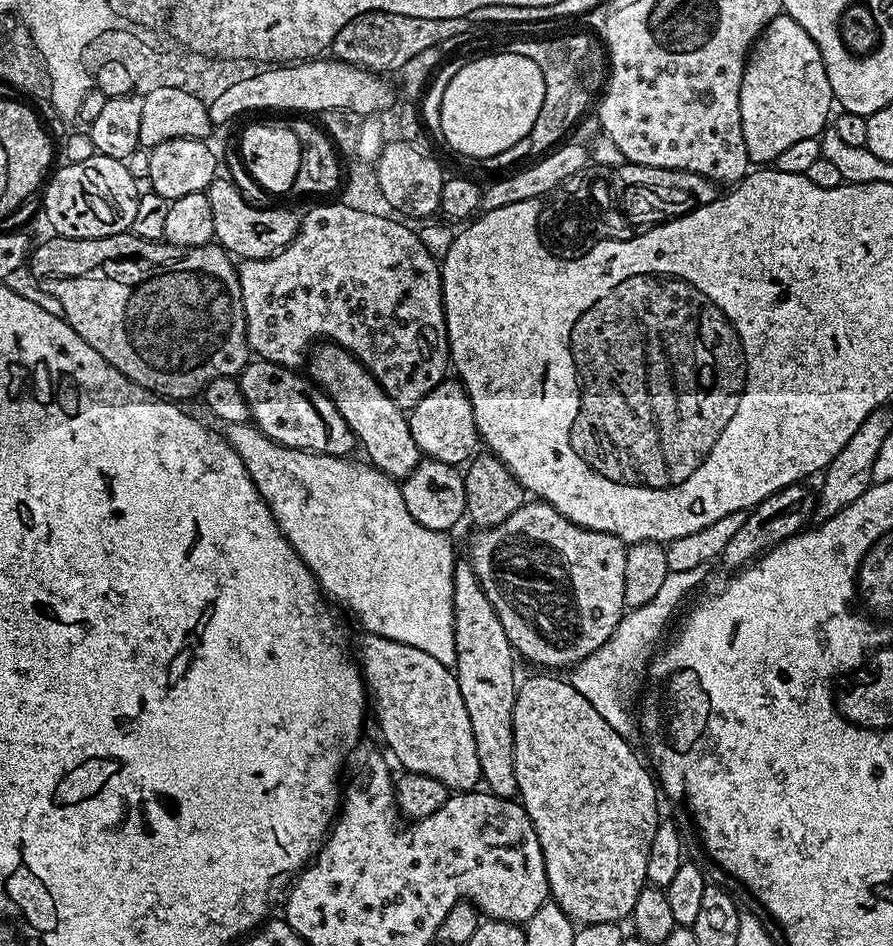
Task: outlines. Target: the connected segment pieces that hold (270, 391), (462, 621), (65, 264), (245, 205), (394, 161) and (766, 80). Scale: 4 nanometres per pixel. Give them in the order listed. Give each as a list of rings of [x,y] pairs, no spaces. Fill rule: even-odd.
[[[256,358],[245,366],[238,377],[241,394],[244,395],[248,415],[251,423],[259,428],[262,434],[269,436],[274,442],[278,442],[287,448],[297,448],[307,452],[317,452],[323,456],[349,455],[348,451],[357,447],[356,436],[350,430],[346,418],[338,414],[334,402],[329,400],[325,392],[321,392],[315,383],[307,375],[292,372],[289,366],[278,366],[275,359]]]
[[[457,563],[454,570],[454,642],[456,643],[456,681],[458,690],[462,690],[462,702],[466,702],[466,714],[470,714],[470,730],[474,730],[474,746],[478,750],[478,766],[480,779],[487,791],[496,796],[509,798],[517,795],[516,775],[514,774],[514,702],[518,687],[516,664],[512,661],[514,649],[506,638],[506,630],[502,630],[502,622],[490,606],[490,598],[482,590],[478,582],[478,574],[474,574],[471,564]]]
[[[131,231],[119,232],[106,238],[94,238],[93,240],[75,240],[55,234],[49,235],[49,240],[44,240],[40,245],[33,247],[30,252],[30,267],[33,274],[41,281],[48,282],[52,279],[77,278],[77,272],[87,271],[95,264],[100,264],[105,257],[111,256],[144,256],[148,260],[161,260],[170,262],[178,258],[184,250],[176,244],[147,240],[133,236]]]
[[[217,178],[206,189],[214,217],[214,240],[240,260],[261,260],[281,252],[296,236],[298,216],[288,208],[259,208],[251,204],[228,180]]]
[[[401,138],[389,139],[385,143],[380,157],[374,162],[378,186],[383,197],[394,206],[395,210],[409,218],[432,218],[439,213],[442,186],[446,172],[440,169],[440,164],[425,149],[416,148]]]
[[[810,42],[764,43],[752,45],[740,87],[742,138],[746,140],[746,154],[752,162],[774,162],[778,154],[794,146],[794,142],[802,142],[802,138],[819,137],[825,131],[834,108],[830,78],[826,78],[826,66],[818,46]]]

